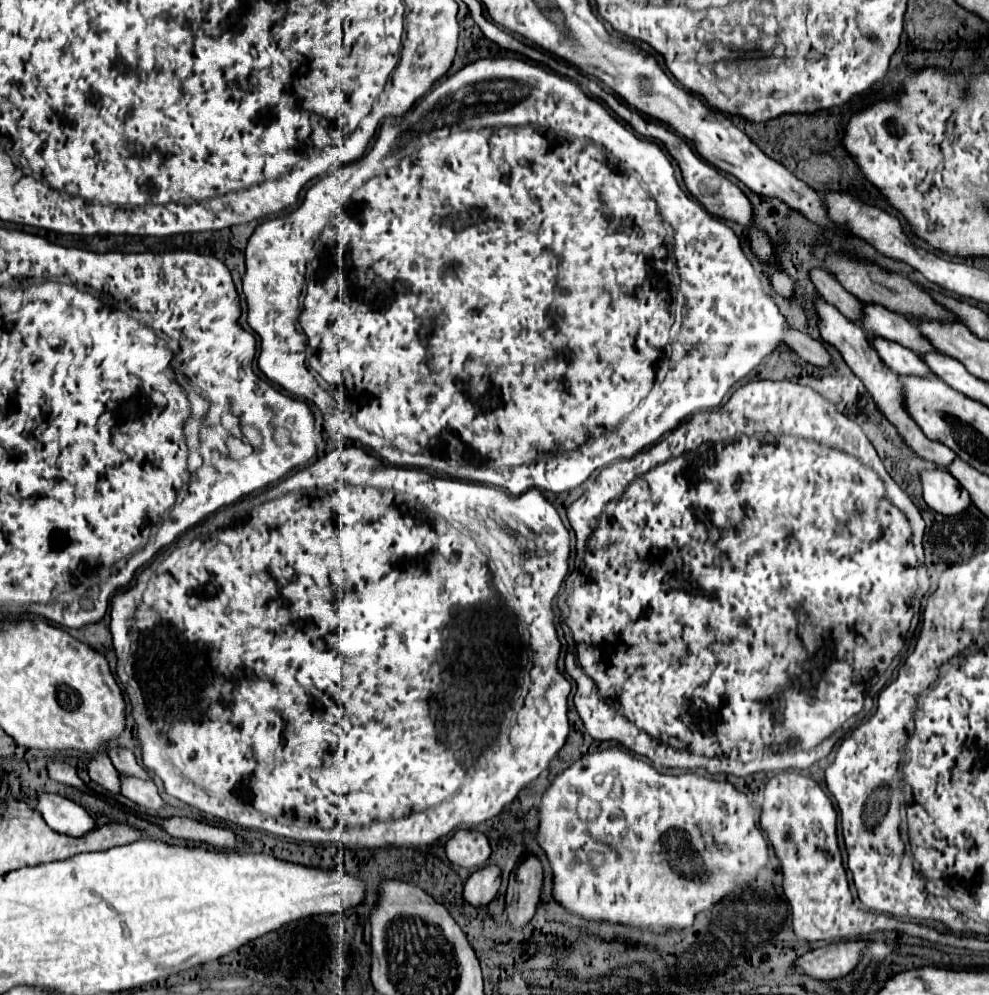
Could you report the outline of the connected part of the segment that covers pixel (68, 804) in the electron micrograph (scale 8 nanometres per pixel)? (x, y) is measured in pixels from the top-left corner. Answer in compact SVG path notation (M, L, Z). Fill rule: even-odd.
M41 794L37 810L45 816L45 822L51 830L67 836L83 836L95 828L93 818L79 804L59 796L59 794Z

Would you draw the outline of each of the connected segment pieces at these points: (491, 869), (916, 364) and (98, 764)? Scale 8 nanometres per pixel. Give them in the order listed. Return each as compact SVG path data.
M485 866L473 872L465 882L463 902L473 908L487 906L495 898L499 884L501 884L501 870L497 866Z
M873 336L869 342L877 350L879 358L887 364L887 368L891 368L895 374L933 376L931 370L923 364L923 360L913 350L907 350L891 340L883 340L881 336Z
M99 754L97 758L93 758L89 764L89 778L93 782L97 782L99 786L103 786L105 790L113 792L113 794L121 794L121 778L119 772L115 772L111 760L107 754Z

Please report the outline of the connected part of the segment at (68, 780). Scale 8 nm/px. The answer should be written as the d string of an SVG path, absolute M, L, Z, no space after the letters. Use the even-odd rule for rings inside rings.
M53 762L53 764L49 764L47 766L47 770L49 770L49 778L51 780L55 780L55 782L61 782L61 784L67 784L67 786L73 786L73 788L77 788L77 790L81 790L81 792L85 792L85 784L83 784L83 780L77 776L77 772L75 772L75 768L71 768L69 764L61 764L61 762Z

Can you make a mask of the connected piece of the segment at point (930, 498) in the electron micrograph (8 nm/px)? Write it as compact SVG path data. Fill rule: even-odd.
M921 470L919 482L923 486L925 504L939 514L955 516L971 504L969 492L961 488L961 484L947 470Z

